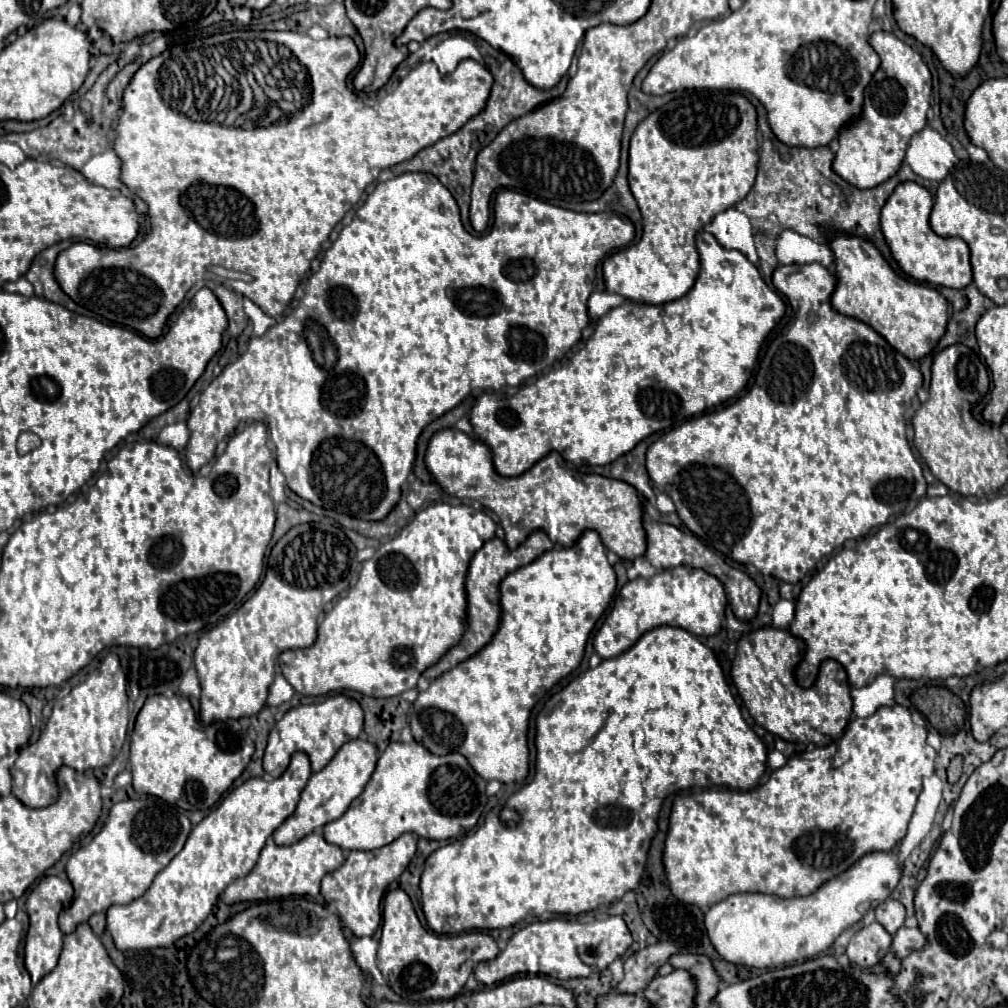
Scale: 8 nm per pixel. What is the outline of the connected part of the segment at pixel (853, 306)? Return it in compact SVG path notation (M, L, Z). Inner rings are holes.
M839 235L839 239L831 239L829 247L835 251L837 275L837 287L831 297L833 309L873 327L909 361L919 361L929 355L947 329L949 315L945 297L933 287L899 277L867 239L847 239L847 235Z

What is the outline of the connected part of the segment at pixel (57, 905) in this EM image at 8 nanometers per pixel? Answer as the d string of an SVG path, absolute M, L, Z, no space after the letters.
M43 877L41 883L27 897L27 915L31 925L25 937L25 969L29 971L33 985L37 985L57 965L63 947L63 933L57 925L57 917L71 903L71 899L73 899L73 887L67 879L61 877Z

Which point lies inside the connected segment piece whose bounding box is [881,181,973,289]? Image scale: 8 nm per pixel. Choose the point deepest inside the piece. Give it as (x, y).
(921, 254)

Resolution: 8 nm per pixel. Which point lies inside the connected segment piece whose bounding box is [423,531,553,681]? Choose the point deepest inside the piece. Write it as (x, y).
(494, 561)

